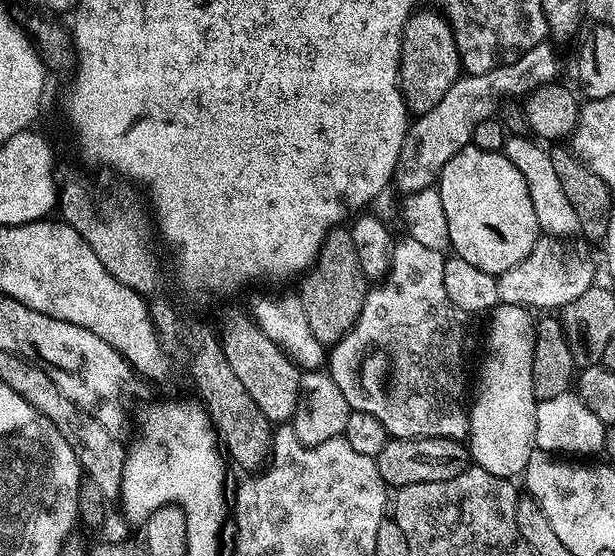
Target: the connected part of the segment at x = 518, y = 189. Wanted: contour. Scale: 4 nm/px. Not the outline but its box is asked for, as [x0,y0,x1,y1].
[435,143,539,275]

